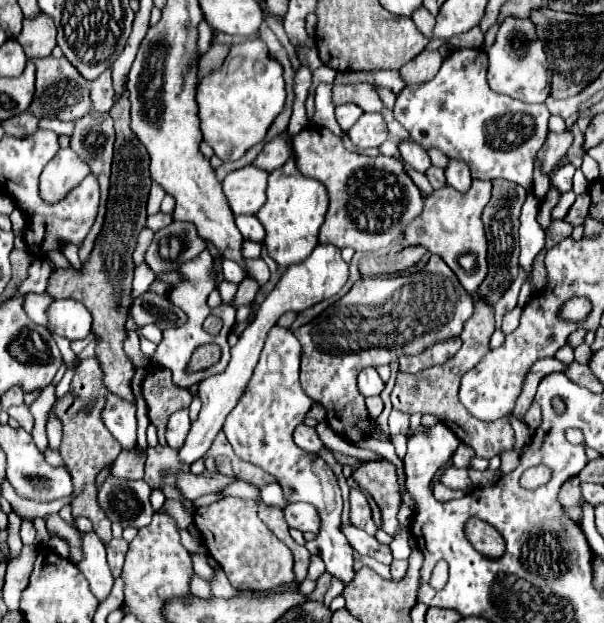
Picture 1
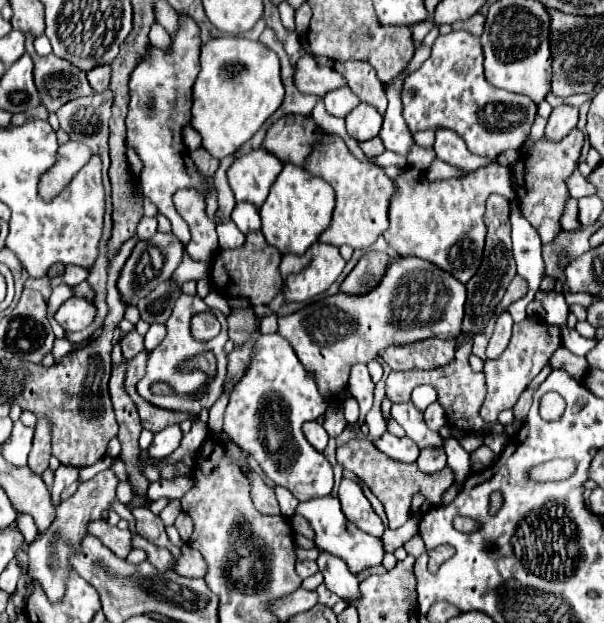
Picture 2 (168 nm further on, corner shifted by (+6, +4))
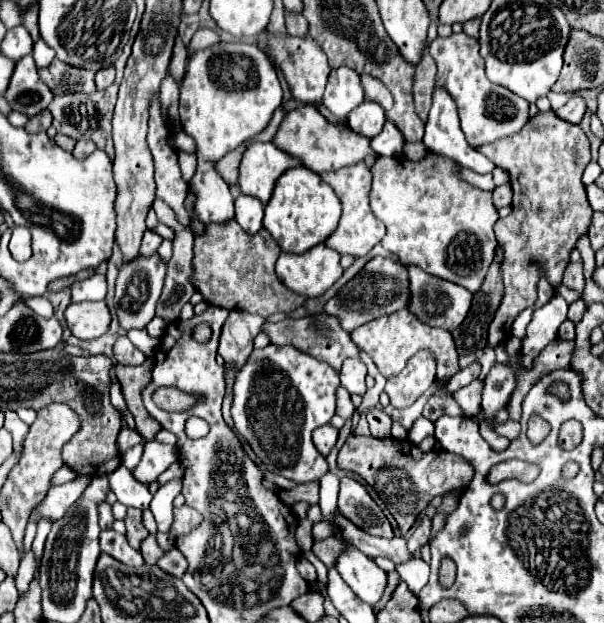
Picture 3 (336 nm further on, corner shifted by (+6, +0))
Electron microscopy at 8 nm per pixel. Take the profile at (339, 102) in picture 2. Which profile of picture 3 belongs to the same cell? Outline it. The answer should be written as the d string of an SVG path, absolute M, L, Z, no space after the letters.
M338 67L330 71L328 85L322 97L322 105L340 119L346 119L352 109L356 109L364 101L364 93L360 87L360 77L354 69Z

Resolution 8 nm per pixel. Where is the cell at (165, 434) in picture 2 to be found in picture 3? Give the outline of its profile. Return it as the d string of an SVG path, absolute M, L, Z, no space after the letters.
M148 441L144 455L138 467L132 471L132 475L136 477L136 481L148 485L154 479L158 479L158 475L164 473L174 461L178 461L178 447L158 441Z

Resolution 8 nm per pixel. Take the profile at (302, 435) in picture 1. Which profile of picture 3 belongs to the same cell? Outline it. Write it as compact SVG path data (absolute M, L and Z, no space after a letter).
M324 425L324 427L314 429L312 437L314 437L316 449L318 449L322 455L328 455L328 453L332 451L336 439L338 439L338 429L334 429L334 427L330 427L330 425Z

